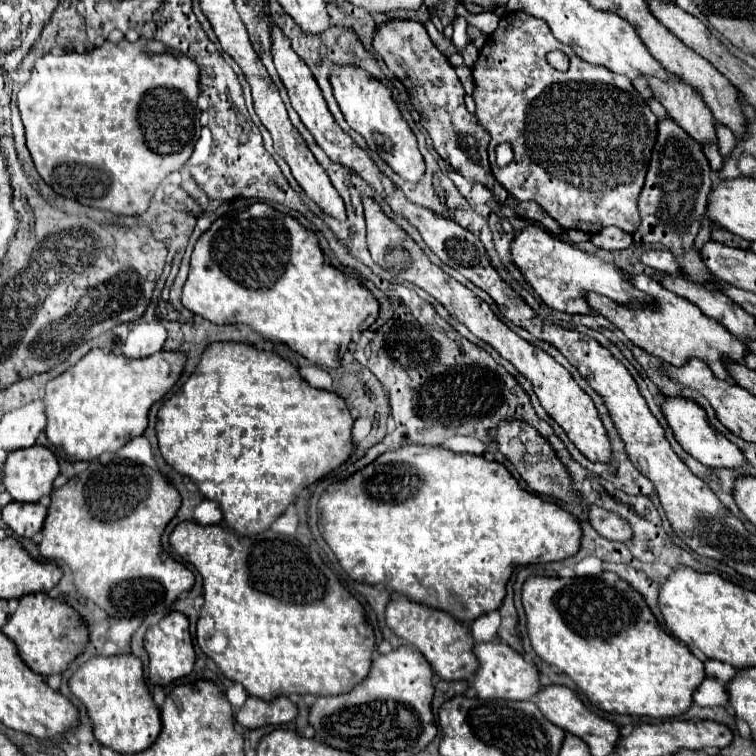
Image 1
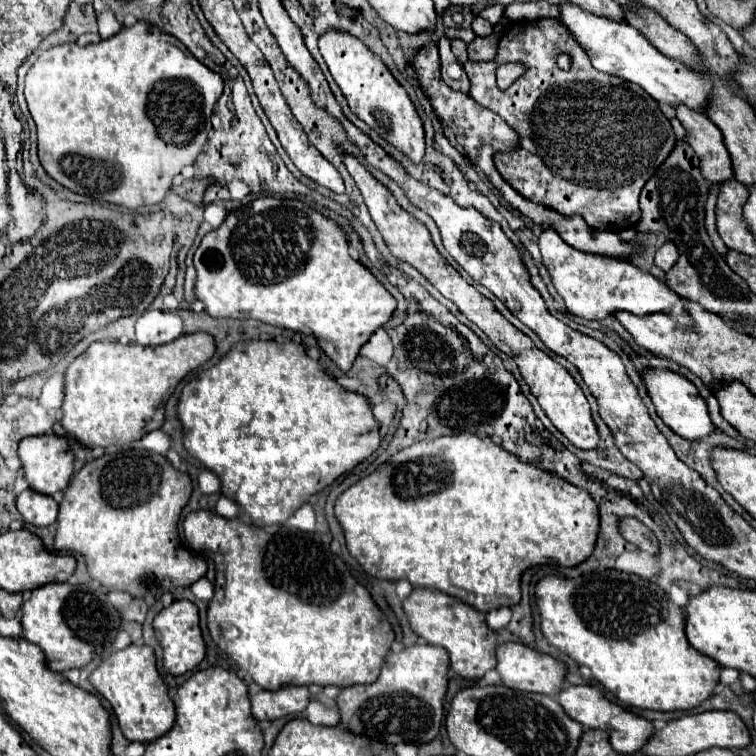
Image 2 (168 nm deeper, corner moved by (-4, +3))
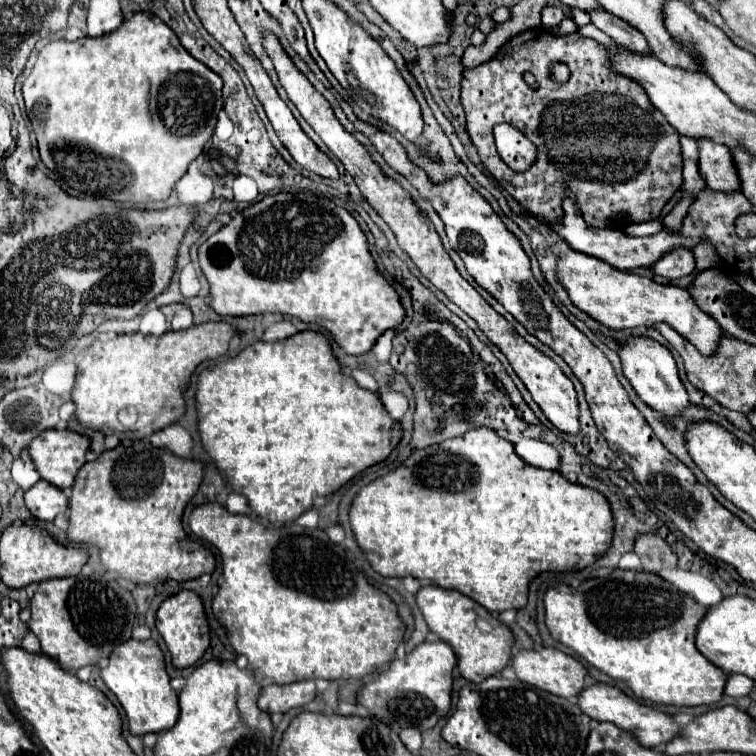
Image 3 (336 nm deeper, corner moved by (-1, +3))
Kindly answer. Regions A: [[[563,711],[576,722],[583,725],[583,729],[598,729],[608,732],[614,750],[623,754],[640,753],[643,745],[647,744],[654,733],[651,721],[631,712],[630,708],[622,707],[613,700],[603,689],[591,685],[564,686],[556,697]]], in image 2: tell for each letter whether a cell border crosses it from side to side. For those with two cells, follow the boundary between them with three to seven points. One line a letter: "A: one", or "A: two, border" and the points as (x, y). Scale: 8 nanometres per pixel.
A: one

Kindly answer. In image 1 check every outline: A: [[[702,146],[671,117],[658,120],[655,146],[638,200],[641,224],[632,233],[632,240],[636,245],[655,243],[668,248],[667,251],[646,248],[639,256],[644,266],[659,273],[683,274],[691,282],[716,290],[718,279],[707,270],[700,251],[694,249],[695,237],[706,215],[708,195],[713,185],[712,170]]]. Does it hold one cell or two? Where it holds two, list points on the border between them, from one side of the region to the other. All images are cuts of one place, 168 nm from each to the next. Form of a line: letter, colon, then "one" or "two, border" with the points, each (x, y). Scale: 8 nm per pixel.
A: two, border (668, 250), (677, 259), (682, 273)

